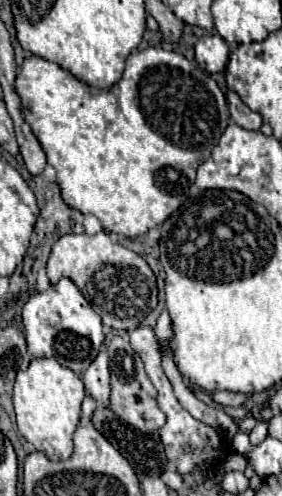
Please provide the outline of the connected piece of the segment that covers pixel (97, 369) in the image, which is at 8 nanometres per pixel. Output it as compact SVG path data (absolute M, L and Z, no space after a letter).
M100 351L92 365L84 371L84 385L86 393L96 401L108 405L110 395L110 371L108 371L108 353Z

